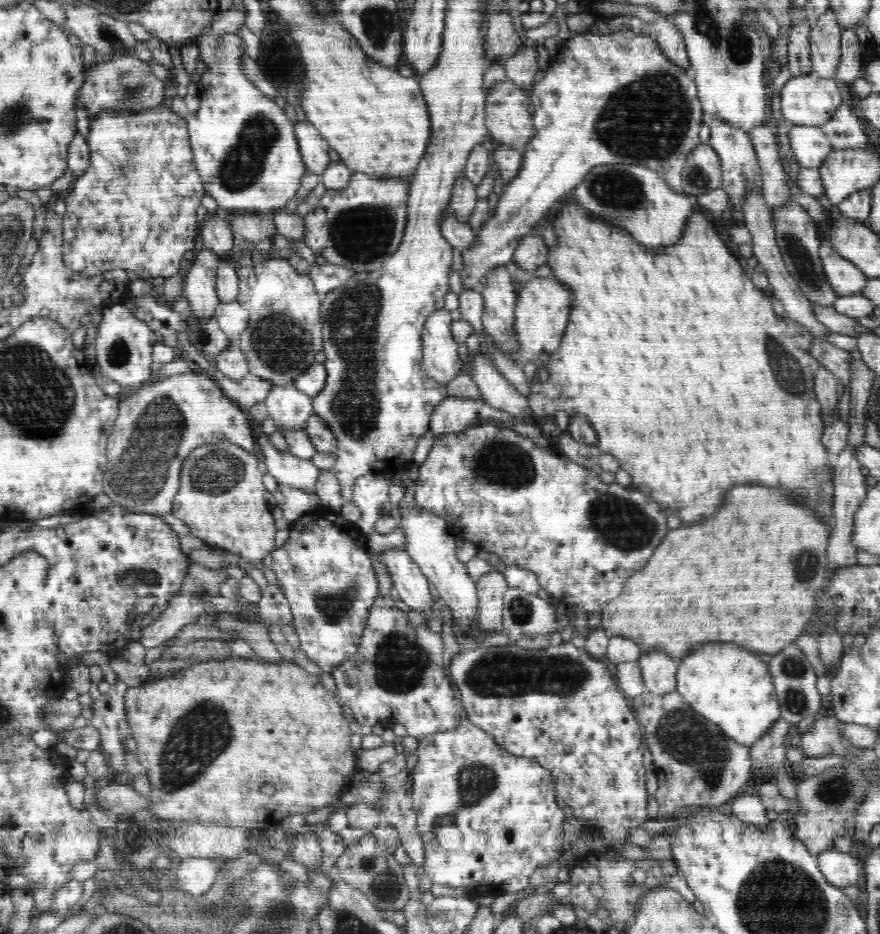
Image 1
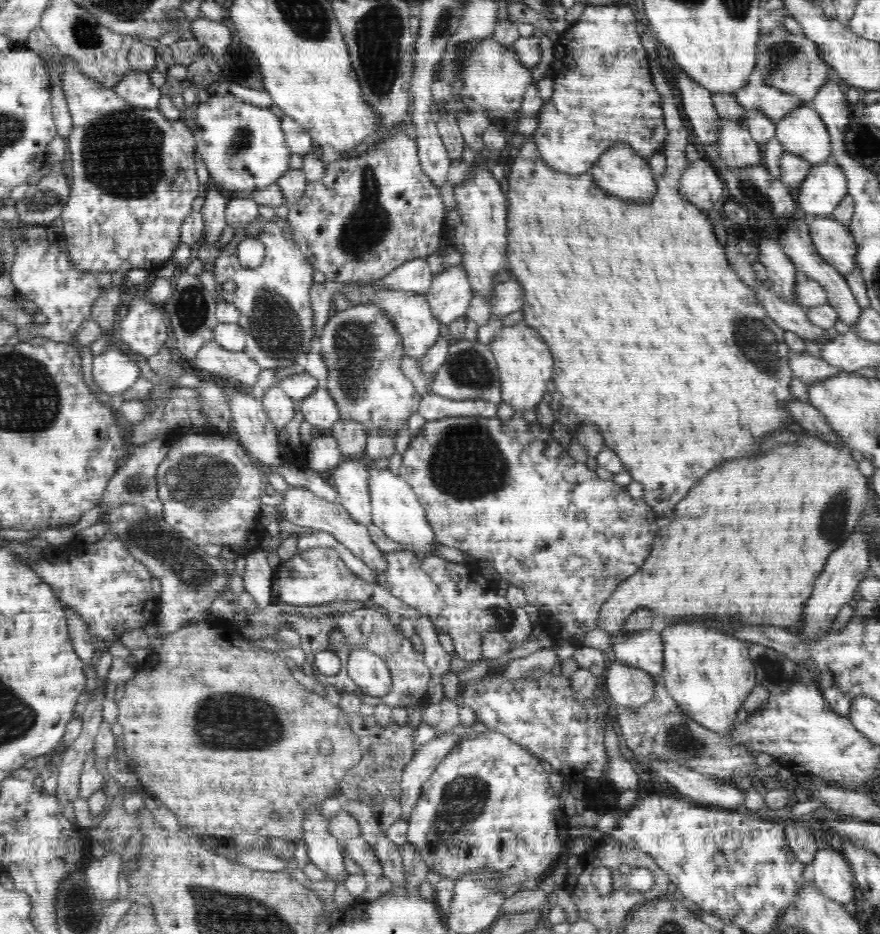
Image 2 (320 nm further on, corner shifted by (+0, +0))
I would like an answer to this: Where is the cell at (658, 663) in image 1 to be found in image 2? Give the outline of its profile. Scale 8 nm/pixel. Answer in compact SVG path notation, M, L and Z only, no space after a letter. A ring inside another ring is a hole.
M648 629L635 633L616 632L612 637L616 661L657 679L664 669L664 645L660 633Z

